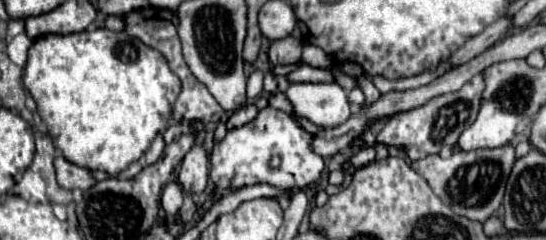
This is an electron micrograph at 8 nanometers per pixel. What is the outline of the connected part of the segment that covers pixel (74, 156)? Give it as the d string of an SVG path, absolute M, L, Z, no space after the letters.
M107 28L69 36L47 34L33 40L23 70L23 84L35 100L37 112L47 124L55 148L59 148L69 162L89 170L105 170L111 176L119 174L147 152L153 138L167 128L171 108L181 92L179 78L169 70L157 50L129 38L125 32L111 32Z

